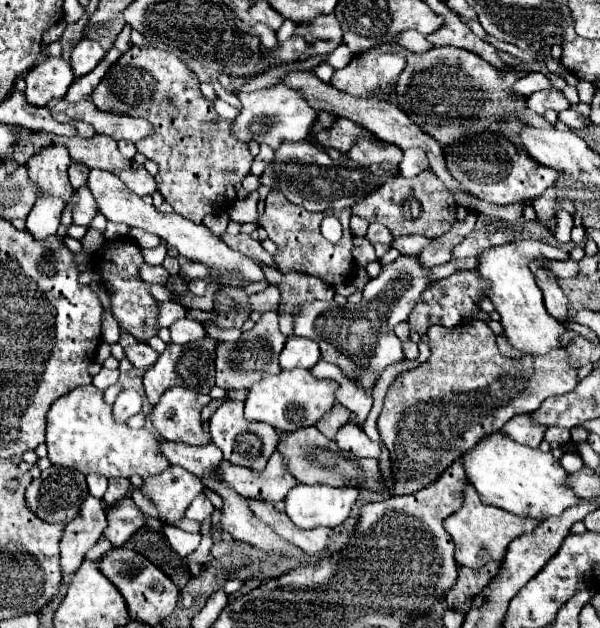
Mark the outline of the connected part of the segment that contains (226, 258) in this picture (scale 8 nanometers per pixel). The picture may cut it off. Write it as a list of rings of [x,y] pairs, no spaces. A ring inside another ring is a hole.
[[[91,169],[89,171],[89,191],[93,193],[97,205],[99,205],[99,211],[113,223],[125,223],[129,227],[139,227],[139,229],[145,229],[157,237],[161,237],[167,245],[175,247],[179,251],[179,255],[191,259],[191,261],[197,261],[197,263],[203,263],[211,269],[211,275],[227,275],[227,273],[233,273],[237,275],[241,281],[245,283],[259,283],[263,281],[263,271],[261,267],[247,255],[231,249],[225,245],[225,241],[221,237],[217,237],[215,233],[211,233],[205,225],[195,225],[191,223],[189,219],[173,213],[173,215],[163,215],[159,213],[153,205],[147,205],[139,195],[127,191],[125,183],[109,173],[109,171],[101,171],[101,169]]]

